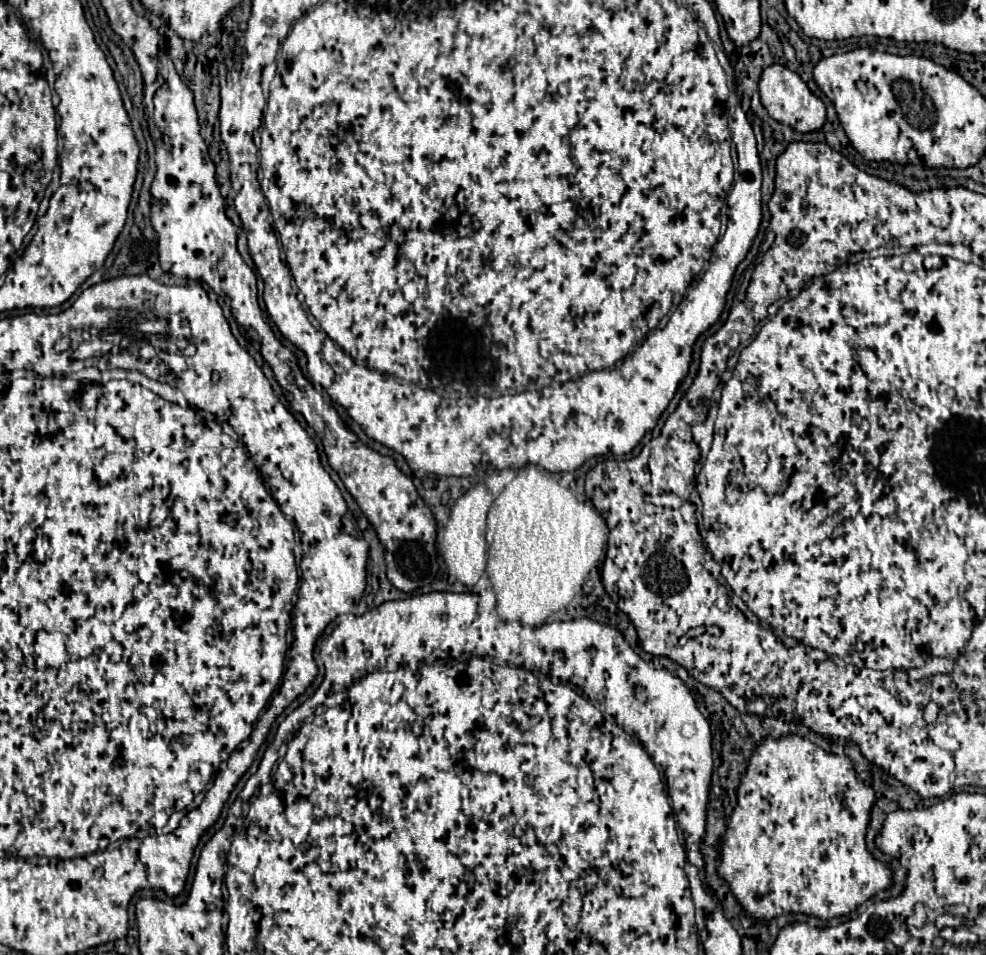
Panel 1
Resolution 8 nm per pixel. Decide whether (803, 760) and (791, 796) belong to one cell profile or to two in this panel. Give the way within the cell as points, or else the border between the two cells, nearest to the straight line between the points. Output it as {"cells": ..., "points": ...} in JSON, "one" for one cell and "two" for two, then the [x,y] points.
{"cells":"one","points":[[793,790]]}

